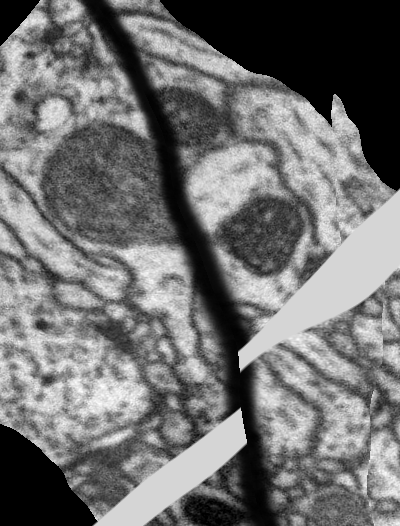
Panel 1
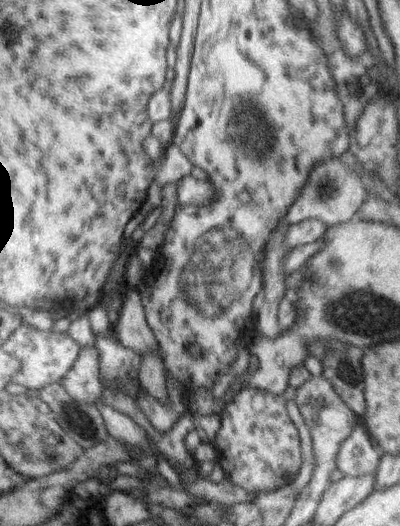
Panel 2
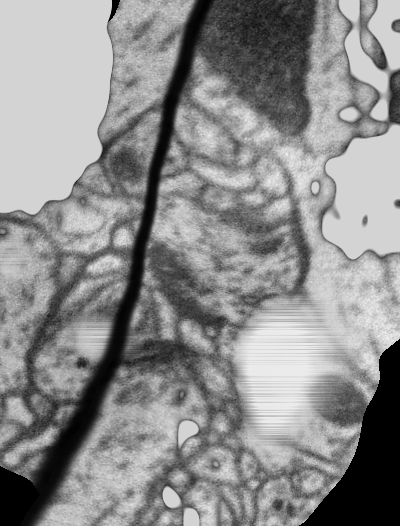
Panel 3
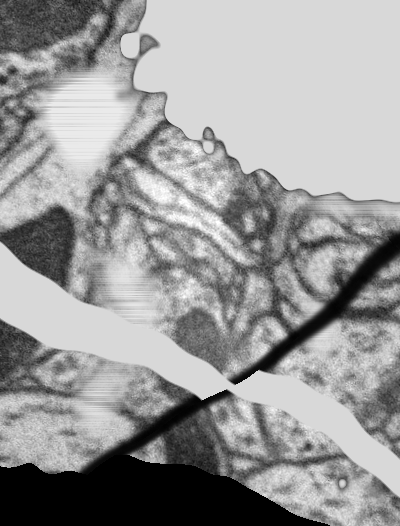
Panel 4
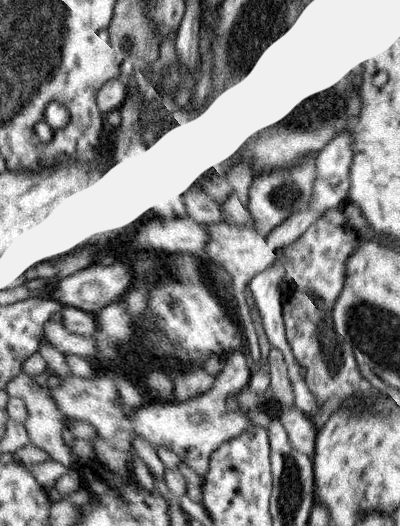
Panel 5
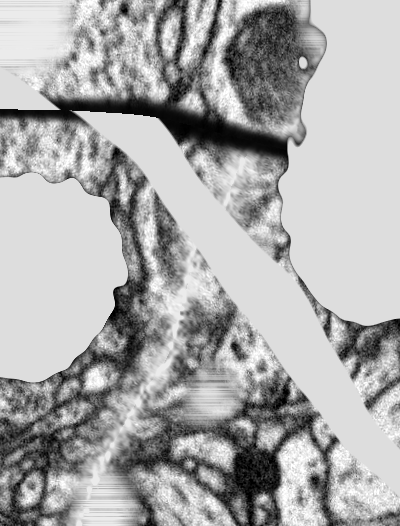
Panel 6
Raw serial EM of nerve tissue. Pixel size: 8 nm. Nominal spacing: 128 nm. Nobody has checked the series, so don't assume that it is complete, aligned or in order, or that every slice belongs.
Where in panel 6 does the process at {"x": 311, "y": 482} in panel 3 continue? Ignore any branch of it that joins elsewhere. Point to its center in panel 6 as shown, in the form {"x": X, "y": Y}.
{"x": 17, "y": 385}

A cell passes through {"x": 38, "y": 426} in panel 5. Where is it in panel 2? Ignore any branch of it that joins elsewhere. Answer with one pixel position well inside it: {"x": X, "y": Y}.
{"x": 82, "y": 381}

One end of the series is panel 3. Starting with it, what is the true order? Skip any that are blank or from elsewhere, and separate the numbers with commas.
3, 4, 5, 2, 6, 1

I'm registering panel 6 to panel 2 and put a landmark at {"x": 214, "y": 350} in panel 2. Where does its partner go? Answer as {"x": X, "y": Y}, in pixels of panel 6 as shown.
{"x": 248, "y": 216}

